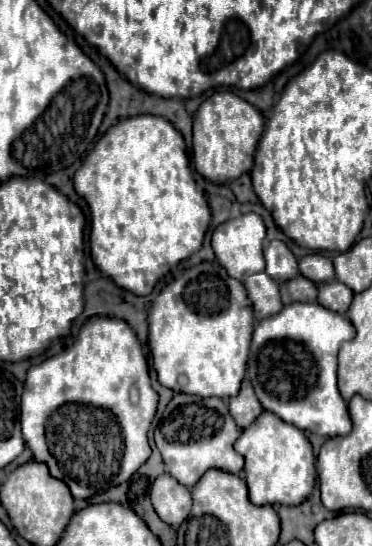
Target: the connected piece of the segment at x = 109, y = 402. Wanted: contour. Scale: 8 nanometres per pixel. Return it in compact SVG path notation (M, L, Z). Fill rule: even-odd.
M92 316L80 328L72 346L28 370L20 402L22 436L26 446L32 450L34 460L46 462L50 474L58 480L64 480L74 498L90 498L126 482L130 474L134 474L148 460L148 430L156 412L156 404L158 394L150 384L148 362L134 330L120 318ZM134 386L138 396L132 396ZM66 404L72 404L72 410L70 406L68 410L58 410Z

